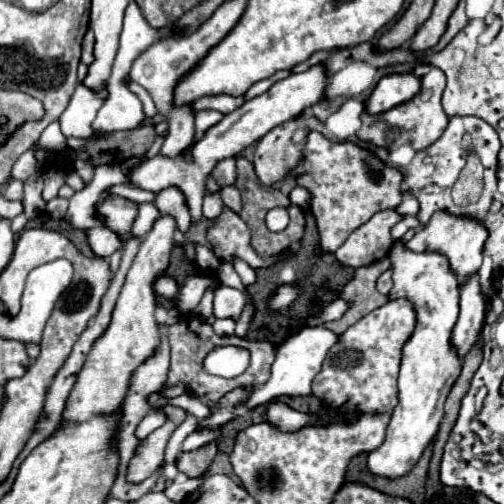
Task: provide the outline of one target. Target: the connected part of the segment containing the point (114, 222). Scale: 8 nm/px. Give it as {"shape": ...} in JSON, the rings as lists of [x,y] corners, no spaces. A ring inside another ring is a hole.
{"shape":[[[99,199],[95,203],[95,217],[103,221],[103,225],[117,233],[121,241],[125,241],[131,235],[133,221],[137,217],[137,203],[125,201],[125,199]]]}

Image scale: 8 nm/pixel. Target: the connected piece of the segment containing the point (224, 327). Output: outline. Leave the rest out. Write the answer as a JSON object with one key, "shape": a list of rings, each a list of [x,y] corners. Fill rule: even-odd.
{"shape":[[[217,319],[213,323],[213,329],[215,329],[217,335],[227,337],[227,335],[233,335],[235,333],[235,323],[233,323],[233,319]]]}

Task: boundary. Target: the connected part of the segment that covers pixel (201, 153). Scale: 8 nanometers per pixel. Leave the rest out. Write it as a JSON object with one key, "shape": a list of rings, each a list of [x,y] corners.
{"shape":[[[323,63],[313,65],[303,73],[291,73],[287,79],[277,81],[263,95],[259,95],[259,97],[243,103],[239,109],[223,115],[223,119],[219,123],[209,127],[197,143],[189,145],[177,157],[155,155],[155,157],[145,159],[145,161],[137,163],[135,167],[131,167],[131,171],[127,173],[129,185],[147,189],[153,193],[159,193],[169,187],[177,187],[187,197],[189,209],[193,209],[193,214],[190,214],[191,222],[197,223],[201,219],[201,205],[203,205],[203,197],[205,197],[207,179],[209,179],[211,171],[215,169],[215,165],[227,157],[241,155],[243,149],[251,147],[255,141],[259,141],[263,135],[267,135],[273,127],[301,115],[303,109],[313,107],[319,99],[323,99],[327,85],[329,85],[329,75],[327,75],[327,67]]]}

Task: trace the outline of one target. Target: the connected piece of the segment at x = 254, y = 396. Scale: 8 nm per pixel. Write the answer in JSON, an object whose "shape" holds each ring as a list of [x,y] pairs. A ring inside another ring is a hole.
{"shape":[[[303,327],[299,333],[291,335],[287,341],[283,341],[277,349],[277,357],[275,357],[275,363],[271,367],[271,377],[269,381],[255,389],[243,403],[241,407],[243,409],[255,409],[259,405],[267,405],[271,401],[275,401],[277,397],[295,397],[295,395],[301,395],[301,397],[309,397],[313,395],[311,393],[311,387],[309,387],[309,371],[315,371],[315,369],[321,369],[323,365],[323,359],[327,355],[327,351],[335,345],[337,341],[337,335],[325,327]]]}

